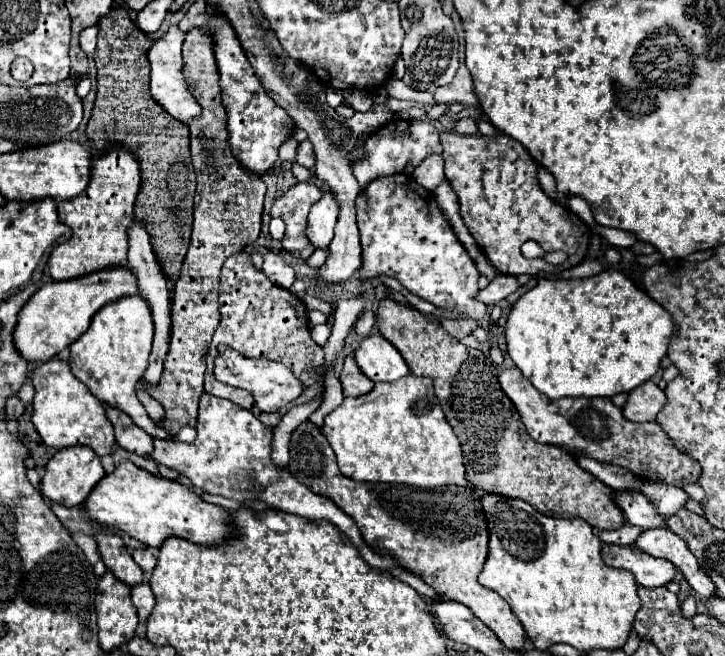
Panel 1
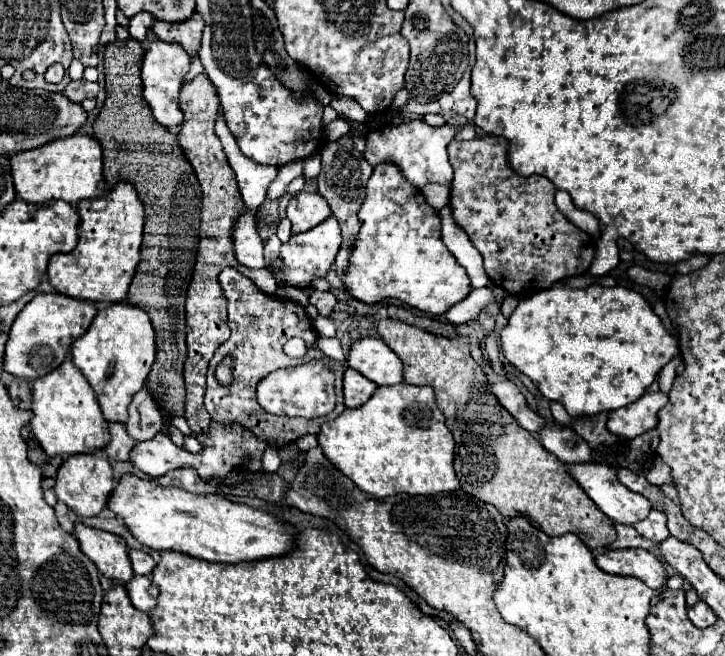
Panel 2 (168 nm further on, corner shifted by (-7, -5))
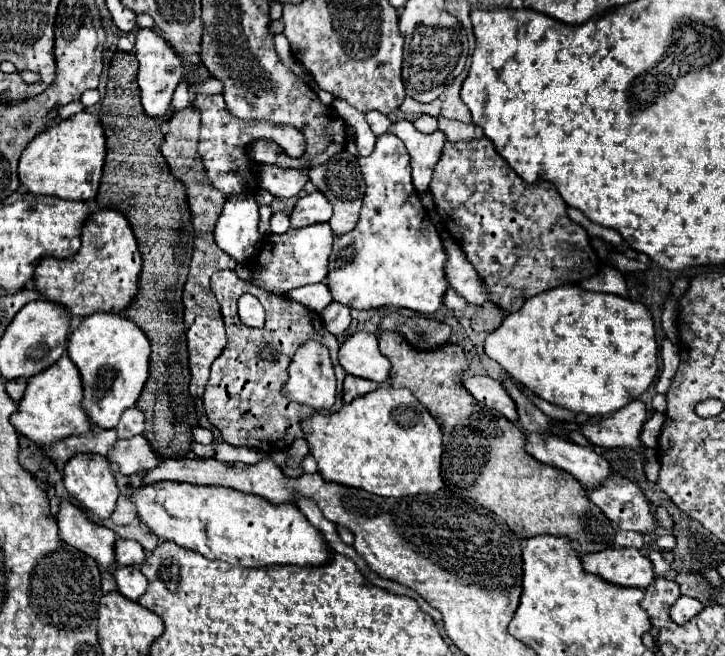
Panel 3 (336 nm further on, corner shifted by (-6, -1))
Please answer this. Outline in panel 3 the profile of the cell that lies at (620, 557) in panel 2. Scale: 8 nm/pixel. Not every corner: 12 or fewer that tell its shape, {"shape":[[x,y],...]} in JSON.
{"shape":[[607,548],[583,568],[619,586],[645,588],[653,564],[637,548]]}

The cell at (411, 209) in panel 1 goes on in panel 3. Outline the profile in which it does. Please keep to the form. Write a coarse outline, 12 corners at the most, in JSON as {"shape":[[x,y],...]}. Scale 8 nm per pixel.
{"shape":[[381,134],[359,156],[357,226],[333,242],[335,302],[443,304],[447,252]]}

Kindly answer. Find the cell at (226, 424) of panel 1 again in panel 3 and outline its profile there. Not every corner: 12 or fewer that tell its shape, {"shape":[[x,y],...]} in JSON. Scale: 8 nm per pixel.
{"shape":[[143,436],[119,440],[107,458],[125,476],[163,460]]}

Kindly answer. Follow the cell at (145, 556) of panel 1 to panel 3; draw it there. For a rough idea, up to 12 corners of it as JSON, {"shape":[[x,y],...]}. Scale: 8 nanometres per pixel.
{"shape":[[135,540],[115,542],[119,566],[141,566],[145,550]]}

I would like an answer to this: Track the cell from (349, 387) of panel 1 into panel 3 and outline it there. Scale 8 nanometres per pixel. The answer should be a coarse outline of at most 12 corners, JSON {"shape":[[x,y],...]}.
{"shape":[[349,374],[343,386],[345,404],[375,390],[377,382]]}

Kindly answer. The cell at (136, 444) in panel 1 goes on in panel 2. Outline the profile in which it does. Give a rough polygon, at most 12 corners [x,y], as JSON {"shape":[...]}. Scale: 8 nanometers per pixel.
{"shape":[[110,424],[106,456],[110,460],[128,460],[132,442],[124,424]]}

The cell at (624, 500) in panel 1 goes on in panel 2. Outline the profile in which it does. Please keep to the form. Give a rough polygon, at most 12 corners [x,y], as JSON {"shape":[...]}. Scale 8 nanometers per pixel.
{"shape":[[602,462],[566,470],[610,520],[632,526],[650,502]]}

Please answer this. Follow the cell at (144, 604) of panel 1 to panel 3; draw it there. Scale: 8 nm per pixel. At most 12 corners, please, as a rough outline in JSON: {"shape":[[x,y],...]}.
{"shape":[[119,566],[113,572],[119,592],[139,600],[147,590],[137,566]]}

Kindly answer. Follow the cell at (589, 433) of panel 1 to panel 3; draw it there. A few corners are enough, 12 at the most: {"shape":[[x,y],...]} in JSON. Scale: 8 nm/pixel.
{"shape":[[471,376],[463,384],[477,402],[519,422],[507,388],[491,376]]}

